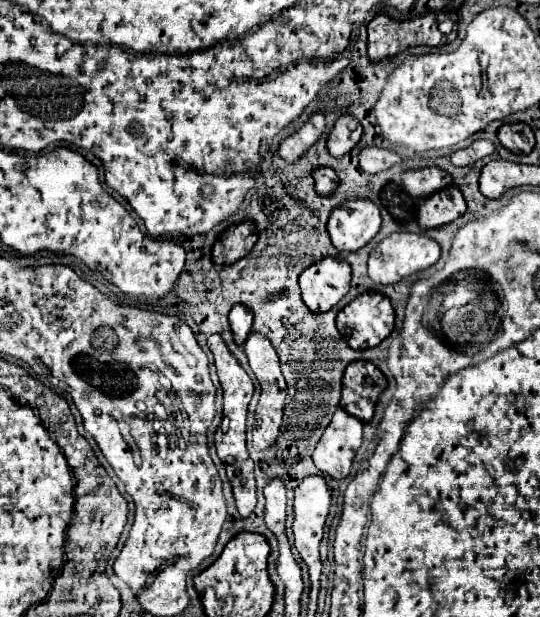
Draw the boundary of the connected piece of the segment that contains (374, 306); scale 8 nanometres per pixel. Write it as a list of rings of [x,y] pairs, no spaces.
[[[374,290],[362,292],[338,312],[336,326],[354,350],[378,346],[378,342],[388,338],[394,328],[390,298]]]

